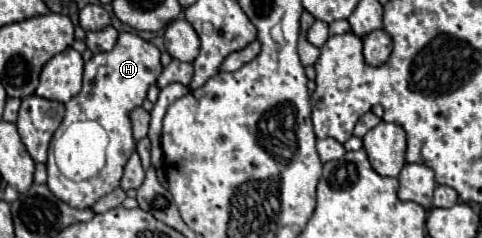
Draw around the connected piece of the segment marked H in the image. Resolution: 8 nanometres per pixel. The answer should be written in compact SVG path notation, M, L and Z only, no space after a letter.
M123 31L123 33L119 33L119 39L111 51L95 53L89 61L85 61L83 89L79 91L79 95L75 95L65 105L63 123L59 125L59 129L55 131L53 137L59 137L59 133L63 133L73 121L93 119L95 125L99 125L99 129L103 129L103 133L107 133L107 141L103 141L103 153L99 153L99 157L103 157L103 161L99 161L99 169L95 169L95 173L91 173L91 177L87 177L87 181L71 181L65 175L61 175L61 171L57 169L55 157L53 157L53 147L51 147L49 159L47 159L47 175L49 175L47 187L57 199L65 201L67 205L71 205L75 209L87 209L97 199L101 199L103 195L107 195L119 187L125 163L131 157L131 153L135 151L129 115L135 107L143 105L143 101L147 99L147 89L161 75L163 65L159 61L159 55L161 53L153 43L141 39L135 33Z

